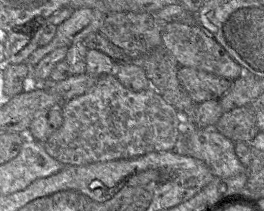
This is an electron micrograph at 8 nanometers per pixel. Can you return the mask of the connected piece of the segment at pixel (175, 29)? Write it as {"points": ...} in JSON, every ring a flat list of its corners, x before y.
{"points":[[173,22,163,24,162,46,168,50,179,66,203,70,229,80,236,80,245,72,213,36,207,34,199,25]]}

